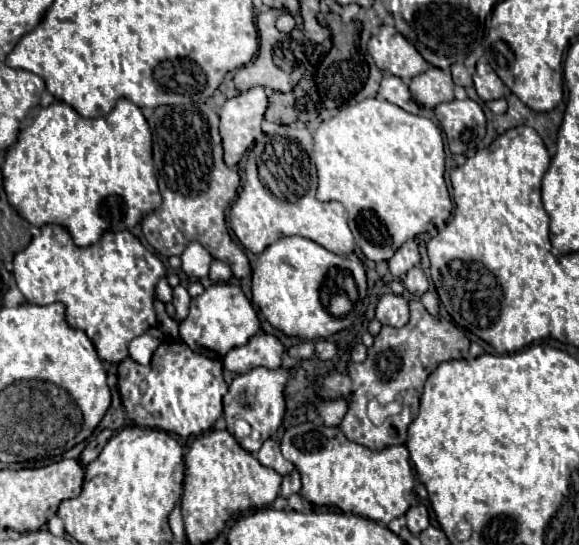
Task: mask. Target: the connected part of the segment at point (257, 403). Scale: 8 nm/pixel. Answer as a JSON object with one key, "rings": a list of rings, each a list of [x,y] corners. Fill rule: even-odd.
{"rings":[[[254,368],[246,374],[238,374],[226,396],[224,396],[224,418],[226,418],[226,428],[228,432],[234,434],[234,422],[238,418],[246,420],[252,426],[252,434],[240,440],[240,446],[246,452],[258,452],[262,442],[268,440],[272,434],[276,434],[276,430],[282,424],[284,418],[284,384],[286,384],[286,376],[288,372],[284,368],[278,370],[266,370],[266,368]]]}

